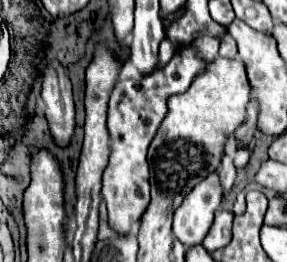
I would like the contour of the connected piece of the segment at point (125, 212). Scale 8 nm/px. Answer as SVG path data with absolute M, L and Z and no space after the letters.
M192 45L178 47L164 69L140 79L116 81L108 101L108 133L110 133L110 157L102 177L102 197L108 205L108 225L116 235L132 233L134 225L140 223L150 203L150 171L146 151L154 139L162 119L168 113L168 97L184 93L192 81L208 69L210 61L204 61Z

